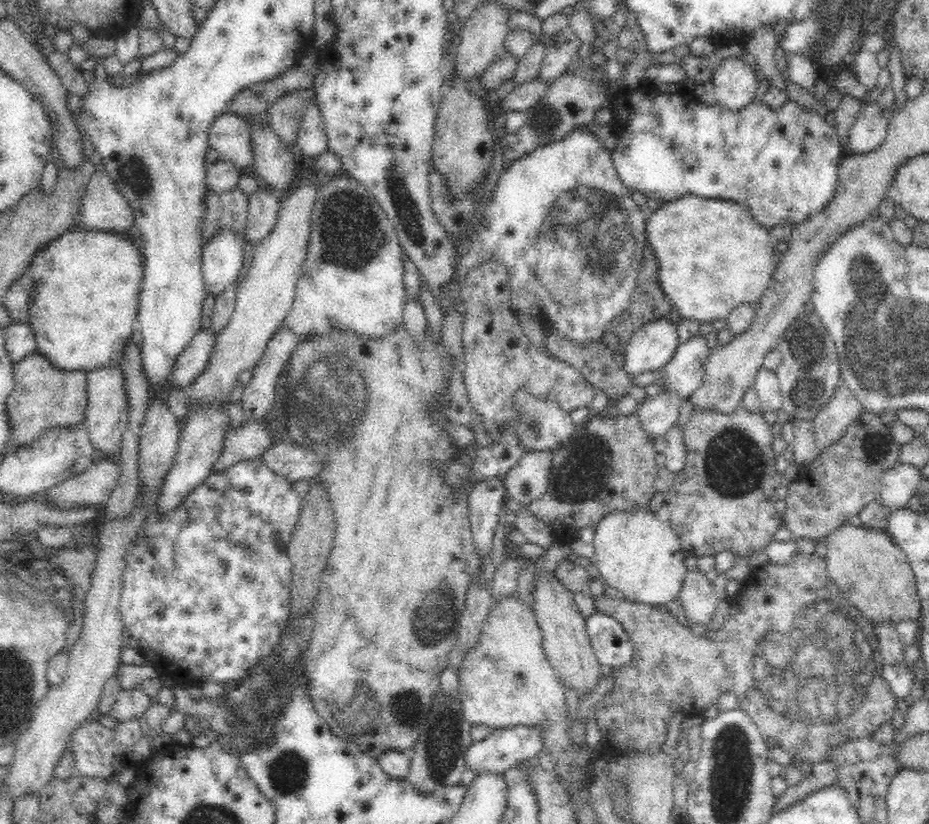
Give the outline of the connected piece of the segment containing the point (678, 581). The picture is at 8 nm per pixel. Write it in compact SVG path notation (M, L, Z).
M648 508L632 512L616 510L598 522L594 548L594 562L600 576L612 590L620 592L620 598L626 602L642 606L668 606L678 600L688 572L684 564L686 556L682 554L678 536L664 514L652 514Z

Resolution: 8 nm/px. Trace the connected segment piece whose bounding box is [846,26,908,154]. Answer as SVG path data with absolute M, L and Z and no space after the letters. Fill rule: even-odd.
M886 26L886 52L888 52L888 72L890 72L890 86L892 92L896 94L896 106L892 110L882 110L882 106L872 104L872 106L864 106L862 112L856 116L854 124L850 126L848 132L848 142L846 142L846 152L850 154L868 154L874 148L878 148L884 138L886 138L886 128L890 124L892 114L900 112L906 98L904 86L906 86L906 74L904 74L904 66L902 66L902 52L896 46L896 34L892 26Z

